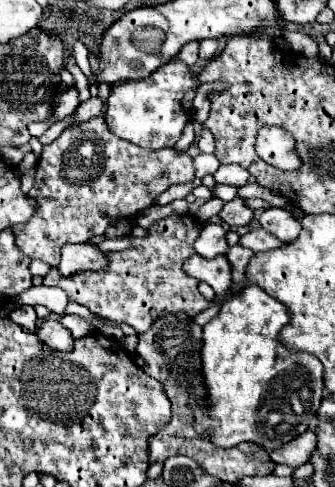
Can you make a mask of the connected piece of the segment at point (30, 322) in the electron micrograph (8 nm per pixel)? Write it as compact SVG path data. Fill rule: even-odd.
M18 306L16 310L12 310L12 314L10 314L10 320L12 322L16 322L18 326L22 326L24 330L30 330L30 332L34 332L36 330L36 312L34 312L34 308L32 306Z

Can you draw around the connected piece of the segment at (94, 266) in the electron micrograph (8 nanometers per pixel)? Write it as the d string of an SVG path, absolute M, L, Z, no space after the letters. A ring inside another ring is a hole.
M66 244L62 248L62 260L58 270L62 276L70 276L80 270L102 270L106 268L106 252L102 252L96 244Z

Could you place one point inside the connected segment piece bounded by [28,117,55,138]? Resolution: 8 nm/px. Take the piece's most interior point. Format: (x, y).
(36, 129)

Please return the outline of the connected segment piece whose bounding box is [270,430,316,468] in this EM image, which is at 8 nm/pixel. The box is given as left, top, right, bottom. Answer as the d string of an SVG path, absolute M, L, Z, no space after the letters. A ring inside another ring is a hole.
M306 430L302 436L296 436L290 440L290 444L284 444L282 448L276 448L276 452L270 452L270 460L276 464L288 464L292 468L308 462L308 456L316 448L316 434L312 430Z

